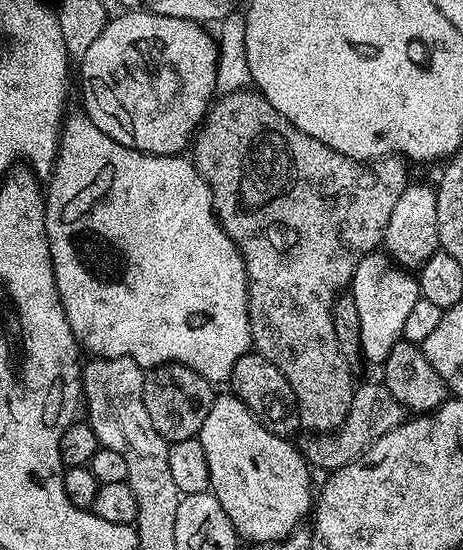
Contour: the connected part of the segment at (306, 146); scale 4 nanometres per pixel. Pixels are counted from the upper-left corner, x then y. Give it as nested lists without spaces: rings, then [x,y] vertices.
[[[255,90],[228,92],[219,100],[220,97],[209,107],[208,114],[204,117],[204,122],[194,137],[194,149],[196,148],[194,163],[202,174],[202,178],[210,186],[212,209],[216,211],[216,217],[222,230],[236,244],[236,249],[244,259],[244,269],[248,275],[248,316],[252,331],[252,348],[270,362],[274,362],[274,366],[282,370],[286,382],[290,382],[296,395],[296,408],[300,412],[301,425],[316,434],[331,434],[344,425],[354,391],[352,372],[348,369],[351,368],[349,361],[341,356],[340,343],[338,338],[334,338],[332,307],[336,297],[351,285],[352,276],[355,274],[355,268],[360,259],[381,247],[384,231],[390,222],[390,214],[394,211],[394,205],[398,202],[398,198],[402,198],[402,194],[410,183],[409,165],[399,155],[365,162],[348,158],[346,154],[338,154],[338,150],[318,142],[318,138],[310,138],[310,134],[295,128],[285,116],[278,114],[278,110],[274,110],[274,106],[270,106],[270,102],[266,102],[264,96]]]

